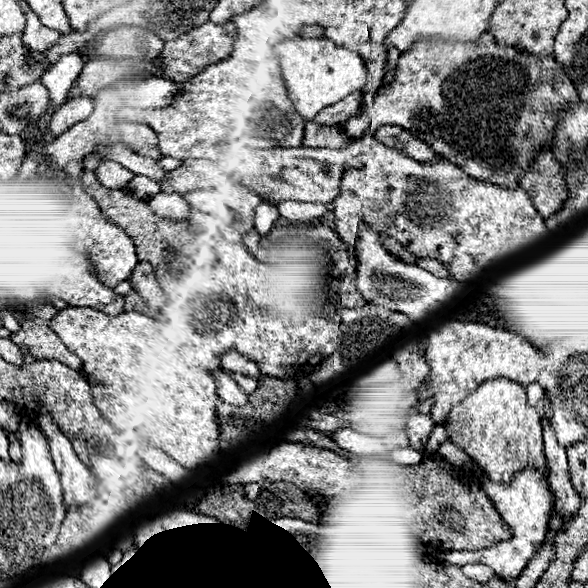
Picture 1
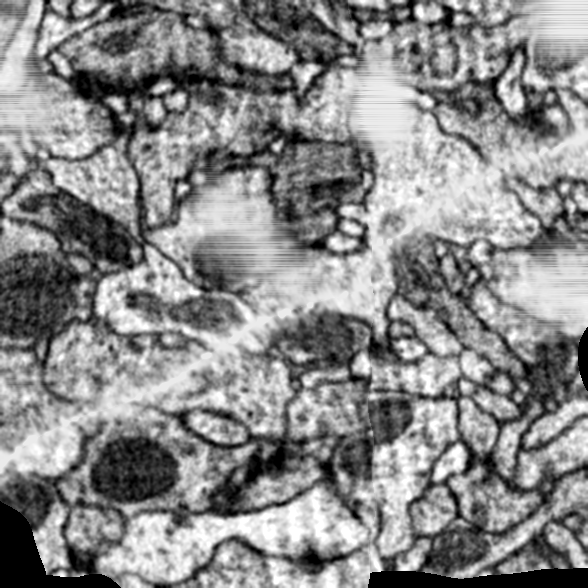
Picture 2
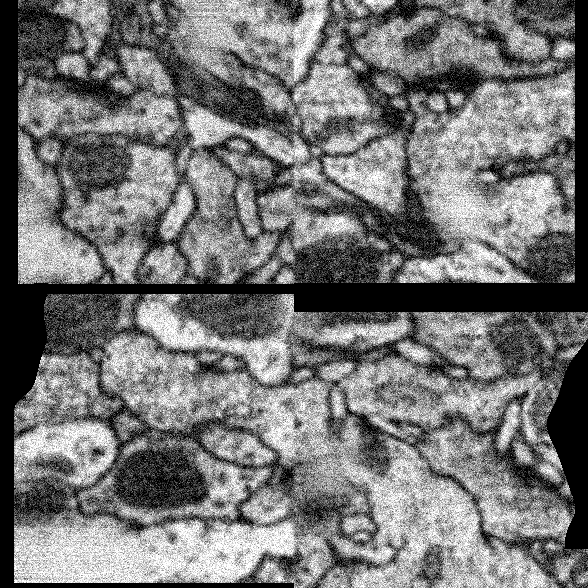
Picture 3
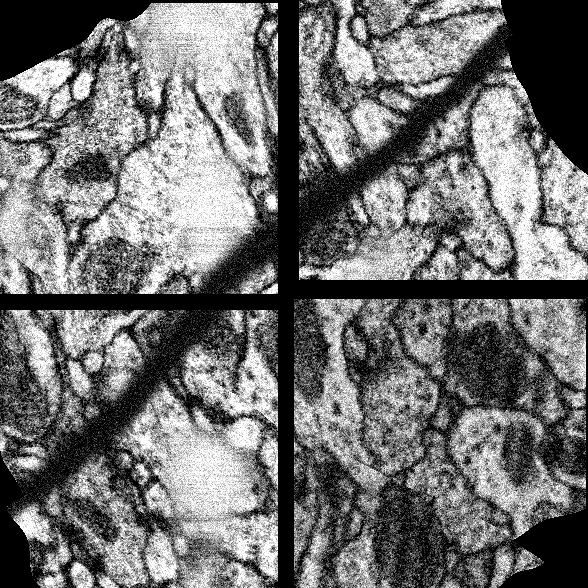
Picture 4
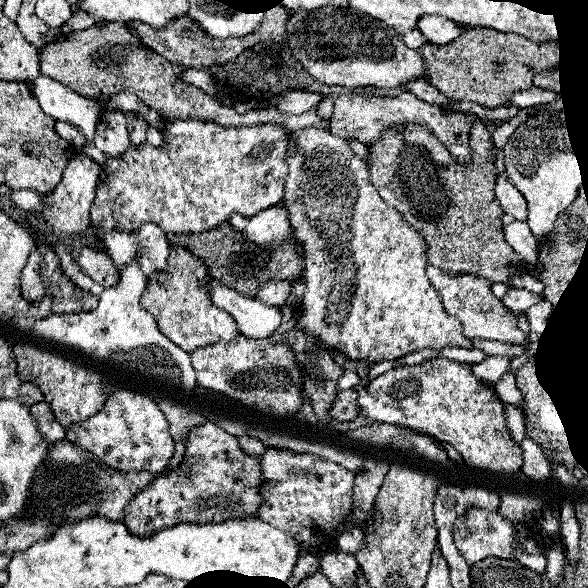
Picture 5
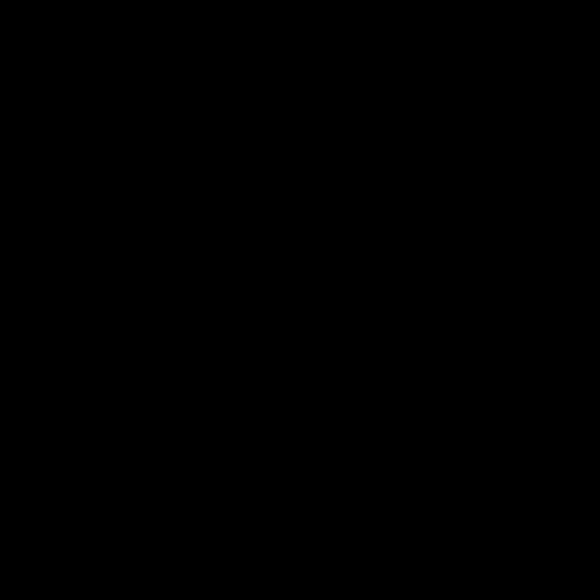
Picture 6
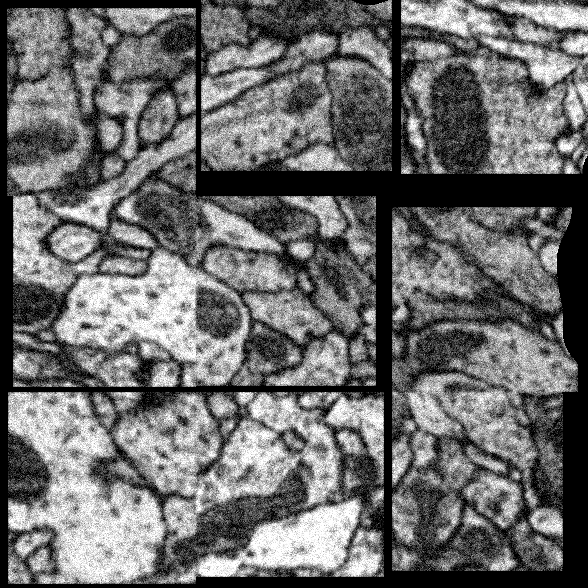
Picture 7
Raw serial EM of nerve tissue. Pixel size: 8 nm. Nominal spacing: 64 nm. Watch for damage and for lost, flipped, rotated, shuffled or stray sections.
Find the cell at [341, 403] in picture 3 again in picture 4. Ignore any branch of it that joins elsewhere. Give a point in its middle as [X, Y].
[92, 361]

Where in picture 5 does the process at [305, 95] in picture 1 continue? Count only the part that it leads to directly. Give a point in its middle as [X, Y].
[82, 562]

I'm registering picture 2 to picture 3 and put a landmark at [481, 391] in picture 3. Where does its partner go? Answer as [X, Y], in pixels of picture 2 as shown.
[491, 31]

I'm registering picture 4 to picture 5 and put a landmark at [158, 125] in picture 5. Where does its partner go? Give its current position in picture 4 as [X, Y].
[113, 450]

